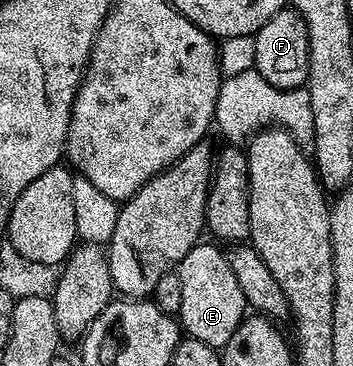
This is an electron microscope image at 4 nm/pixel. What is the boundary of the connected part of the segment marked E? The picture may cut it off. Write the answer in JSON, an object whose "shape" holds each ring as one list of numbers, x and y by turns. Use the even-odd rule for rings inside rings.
{"shape":[[201,241,194,249,190,249,190,253,186,253,186,257,182,257,178,268,182,281,178,322,187,338,222,349,245,320,246,304,242,297,242,285,238,285,238,277,234,277,234,269,230,269,227,254,223,250,220,252,215,242,212,243]]}

